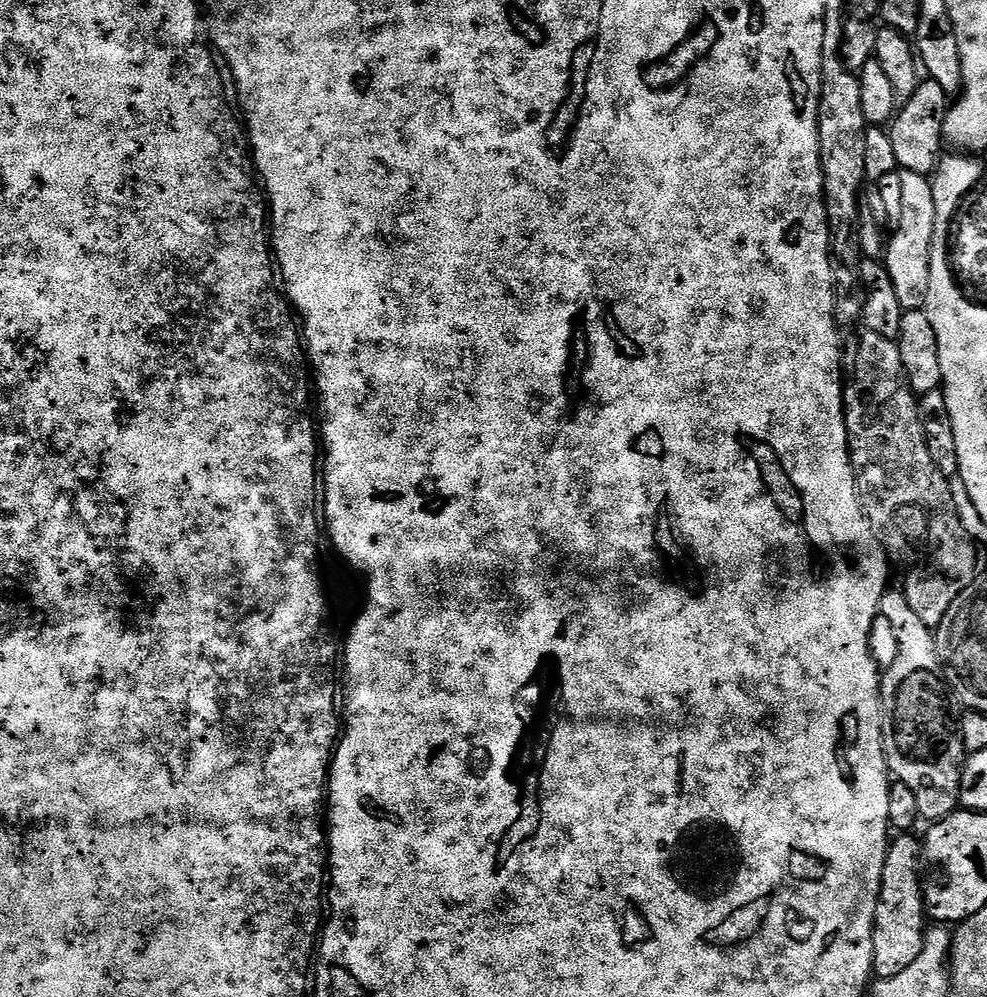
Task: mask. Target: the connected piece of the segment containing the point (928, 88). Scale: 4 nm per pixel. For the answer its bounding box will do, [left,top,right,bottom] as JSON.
[890,78,950,177]

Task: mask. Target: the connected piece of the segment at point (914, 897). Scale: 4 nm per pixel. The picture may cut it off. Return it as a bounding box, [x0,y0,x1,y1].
[872,834,926,980]

